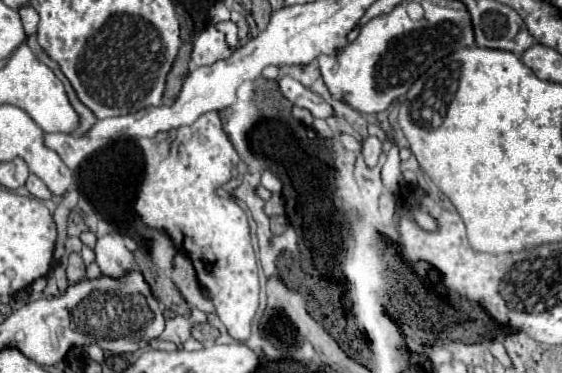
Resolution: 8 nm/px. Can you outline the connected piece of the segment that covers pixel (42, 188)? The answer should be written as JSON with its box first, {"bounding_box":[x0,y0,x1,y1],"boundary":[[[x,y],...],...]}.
{"bounding_box":[26,175,52,199],"boundary":[[[30,175],[30,177],[28,177],[26,189],[28,189],[28,193],[32,193],[32,195],[38,197],[38,199],[50,199],[50,197],[52,197],[52,193],[48,191],[48,187],[46,187],[36,175]]]}

